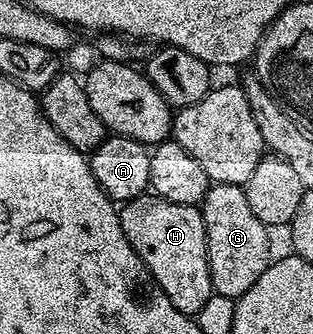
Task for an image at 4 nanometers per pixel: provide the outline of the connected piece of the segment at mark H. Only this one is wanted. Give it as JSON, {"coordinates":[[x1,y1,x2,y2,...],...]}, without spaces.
{"coordinates":[[154,193,139,194,119,207,122,232,134,252,146,264,152,278,178,308,178,312,195,316,214,293,210,264,206,252,206,224,200,206,174,204]]}

